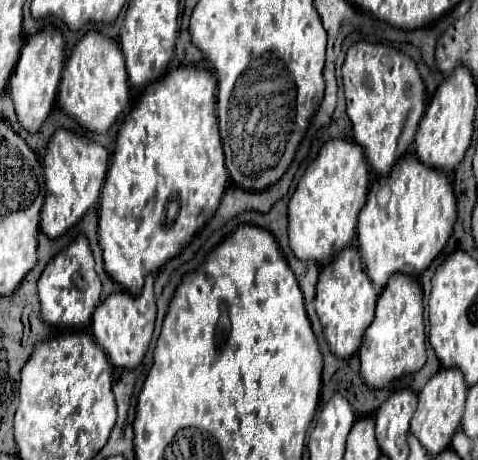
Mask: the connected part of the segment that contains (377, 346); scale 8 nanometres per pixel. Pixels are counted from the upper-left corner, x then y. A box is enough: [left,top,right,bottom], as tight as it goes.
[359,274,425,388]

